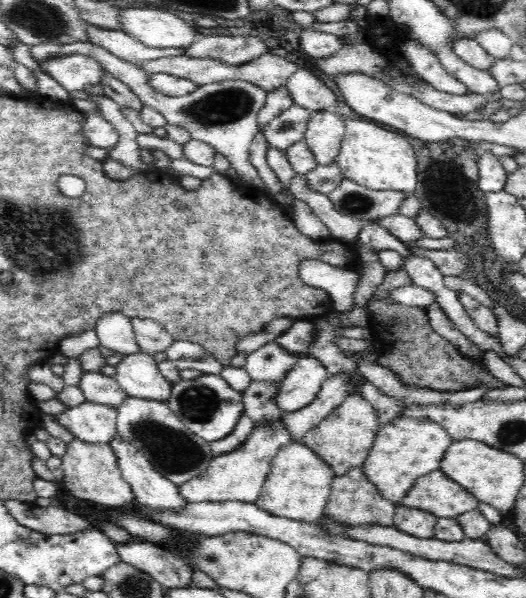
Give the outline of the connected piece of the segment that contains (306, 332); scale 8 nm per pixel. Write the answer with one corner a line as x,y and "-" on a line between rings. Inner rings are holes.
304,318
293,322
290,329
286,329
275,337
278,345
282,345
287,353
296,354
298,359
309,354
309,348
313,343
312,333
315,331
314,320

